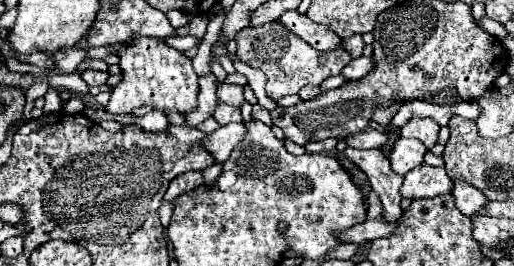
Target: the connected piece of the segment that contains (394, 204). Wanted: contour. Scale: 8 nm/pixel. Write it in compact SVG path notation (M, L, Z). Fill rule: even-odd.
M346 148L344 154L368 176L370 186L378 192L384 208L382 216L386 216L390 222L398 220L402 216L400 186L404 176L398 176L394 174L394 170L390 170L388 158L378 148L370 148L370 150Z

